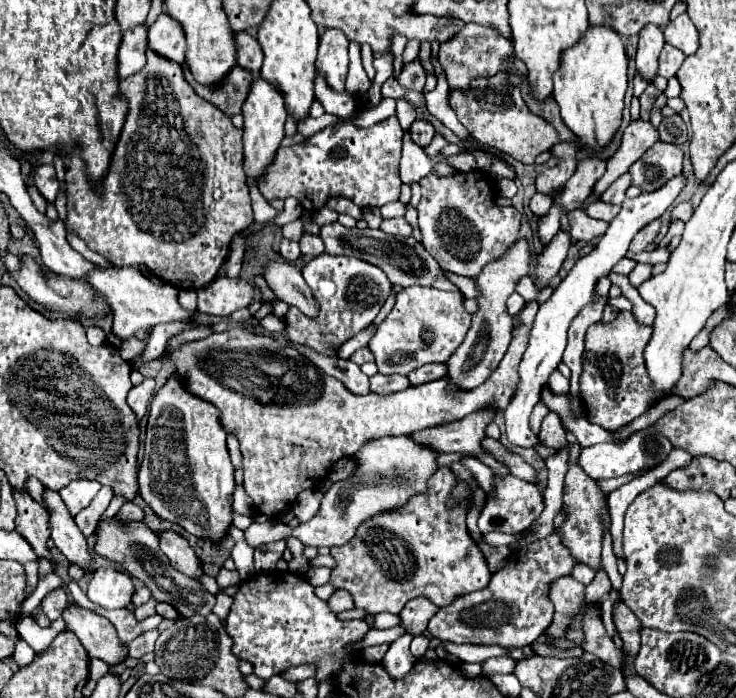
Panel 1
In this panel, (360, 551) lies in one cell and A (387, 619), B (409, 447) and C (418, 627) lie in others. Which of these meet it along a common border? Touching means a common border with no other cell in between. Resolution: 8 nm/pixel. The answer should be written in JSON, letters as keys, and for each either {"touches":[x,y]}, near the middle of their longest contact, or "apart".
{"A":{"touches":[387,612]},"B":{"touches":[386,510]},"C":{"touches":[427,599]}}

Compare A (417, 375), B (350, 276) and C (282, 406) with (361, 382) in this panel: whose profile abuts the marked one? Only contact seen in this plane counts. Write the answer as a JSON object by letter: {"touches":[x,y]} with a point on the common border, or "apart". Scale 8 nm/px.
{"A":"apart","B":{"touches":[326,356]},"C":{"touches":[336,379]}}

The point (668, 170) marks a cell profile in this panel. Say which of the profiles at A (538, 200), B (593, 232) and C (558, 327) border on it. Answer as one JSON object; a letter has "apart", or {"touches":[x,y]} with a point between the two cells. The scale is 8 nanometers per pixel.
{"A":"apart","B":"apart","C":{"touches":[663,184]}}

